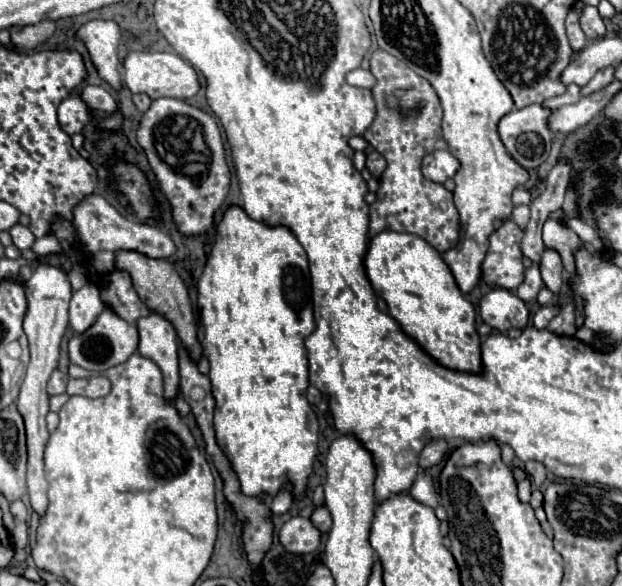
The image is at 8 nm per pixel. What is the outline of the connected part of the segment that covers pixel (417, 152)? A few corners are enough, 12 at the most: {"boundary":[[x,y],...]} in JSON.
{"boundary":[[372,53],[376,119],[364,139],[388,161],[370,237],[392,229],[440,253],[458,243],[452,193],[424,179],[446,149],[426,79]]}

